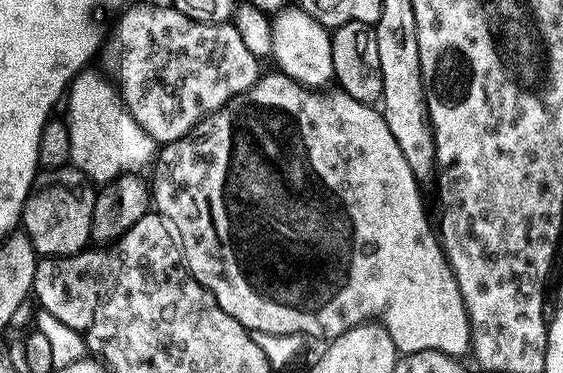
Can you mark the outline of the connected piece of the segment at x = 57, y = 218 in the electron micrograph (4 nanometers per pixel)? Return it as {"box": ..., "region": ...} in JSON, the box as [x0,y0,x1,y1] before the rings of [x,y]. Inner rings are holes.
{"box":[22,166,97,257],"region":[[[75,166],[49,168],[37,175],[34,187],[24,203],[22,217],[23,231],[34,246],[37,257],[73,256],[89,247],[96,193],[97,189]]]}

